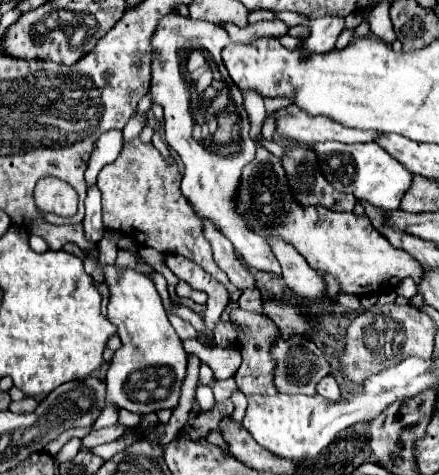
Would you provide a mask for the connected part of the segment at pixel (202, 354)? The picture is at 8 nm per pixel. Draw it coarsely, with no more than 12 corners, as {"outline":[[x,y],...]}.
{"outline":[[196,338],[184,350],[210,364],[220,380],[234,376],[242,362],[236,346],[206,348]]}

